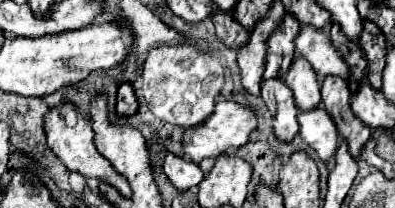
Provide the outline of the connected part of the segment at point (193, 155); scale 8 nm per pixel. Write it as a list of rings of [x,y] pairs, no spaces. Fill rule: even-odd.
[[[219,101],[213,115],[209,119],[205,119],[205,123],[185,131],[183,149],[185,149],[185,155],[193,163],[199,163],[205,157],[219,157],[221,153],[229,151],[231,147],[233,149],[243,147],[245,143],[251,141],[251,133],[255,129],[257,129],[257,115],[249,107],[235,103],[235,101]]]

